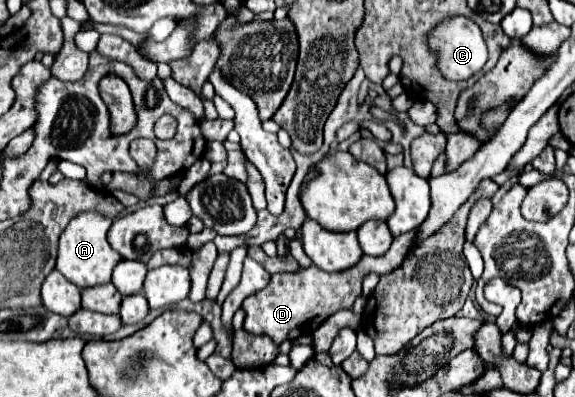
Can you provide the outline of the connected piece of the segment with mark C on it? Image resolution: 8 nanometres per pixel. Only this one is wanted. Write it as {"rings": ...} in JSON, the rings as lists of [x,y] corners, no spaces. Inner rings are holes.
{"rings":[[[451,16],[451,18],[445,18],[443,22],[439,22],[427,34],[427,44],[429,44],[429,50],[437,58],[437,70],[443,74],[443,78],[447,78],[451,82],[469,80],[477,72],[481,72],[481,68],[487,62],[487,46],[485,46],[481,28],[465,16]]]}

